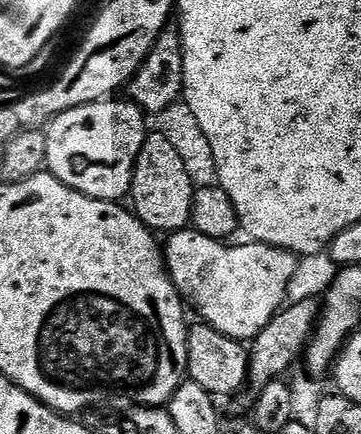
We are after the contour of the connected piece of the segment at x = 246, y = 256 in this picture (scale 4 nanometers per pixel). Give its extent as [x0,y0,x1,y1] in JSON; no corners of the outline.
[164,227,298,343]

